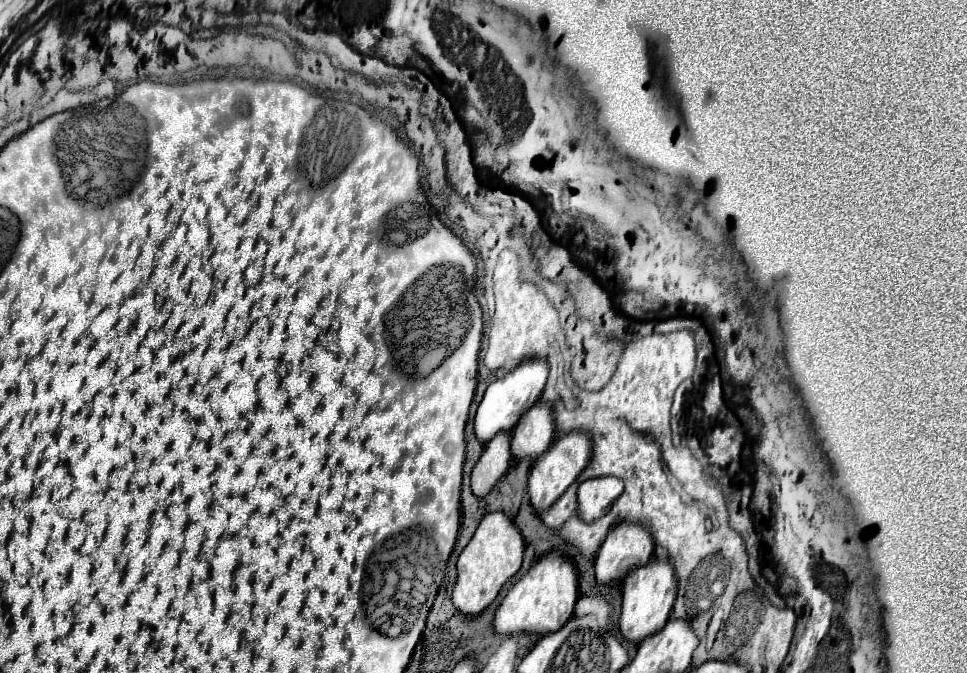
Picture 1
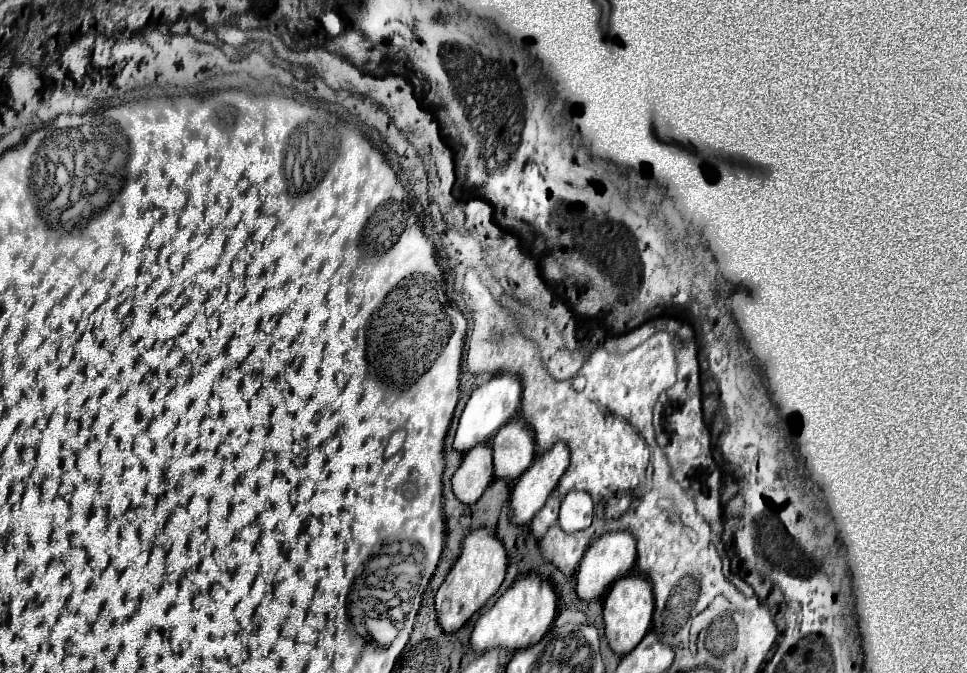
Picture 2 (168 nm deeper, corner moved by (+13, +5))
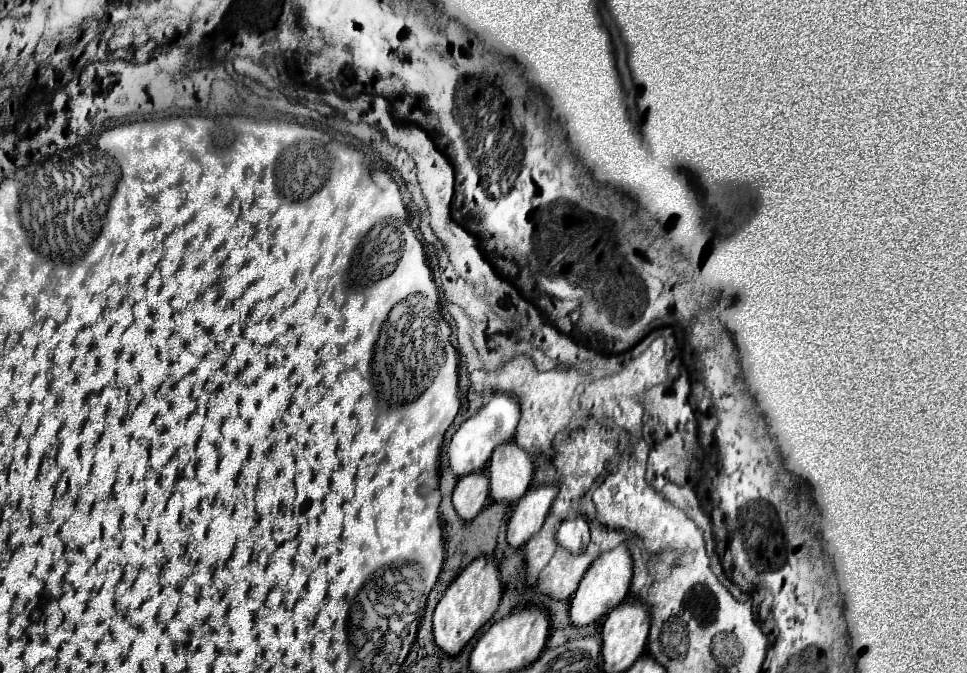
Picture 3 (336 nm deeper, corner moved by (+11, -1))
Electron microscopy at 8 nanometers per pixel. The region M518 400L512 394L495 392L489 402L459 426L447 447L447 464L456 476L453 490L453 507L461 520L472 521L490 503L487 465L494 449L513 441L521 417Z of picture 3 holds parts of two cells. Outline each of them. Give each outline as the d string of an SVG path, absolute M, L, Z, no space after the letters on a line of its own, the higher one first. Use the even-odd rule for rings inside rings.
M495 392L485 406L459 426L447 447L447 464L457 479L480 469L487 469L494 449L501 444L513 441L518 420L521 417L518 403L512 394Z
M480 469L457 479L453 490L453 507L461 520L472 521L490 503L489 474Z

